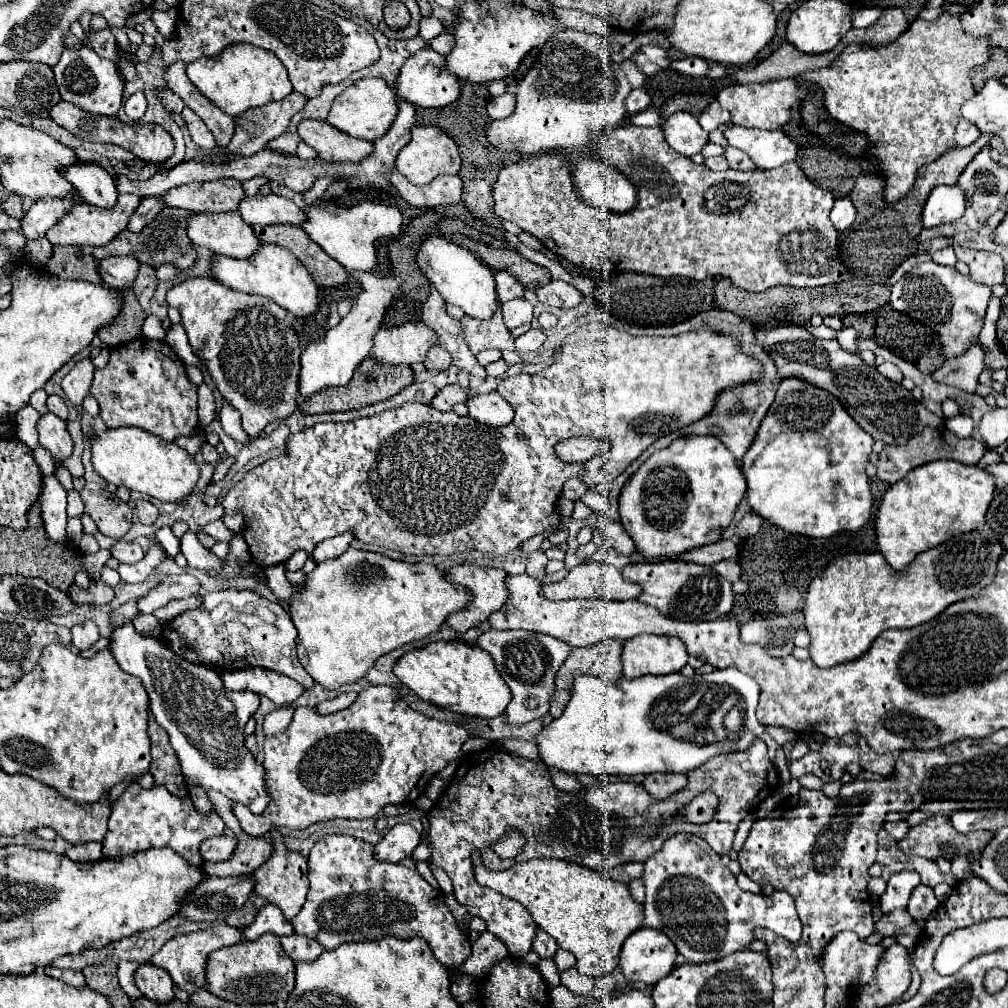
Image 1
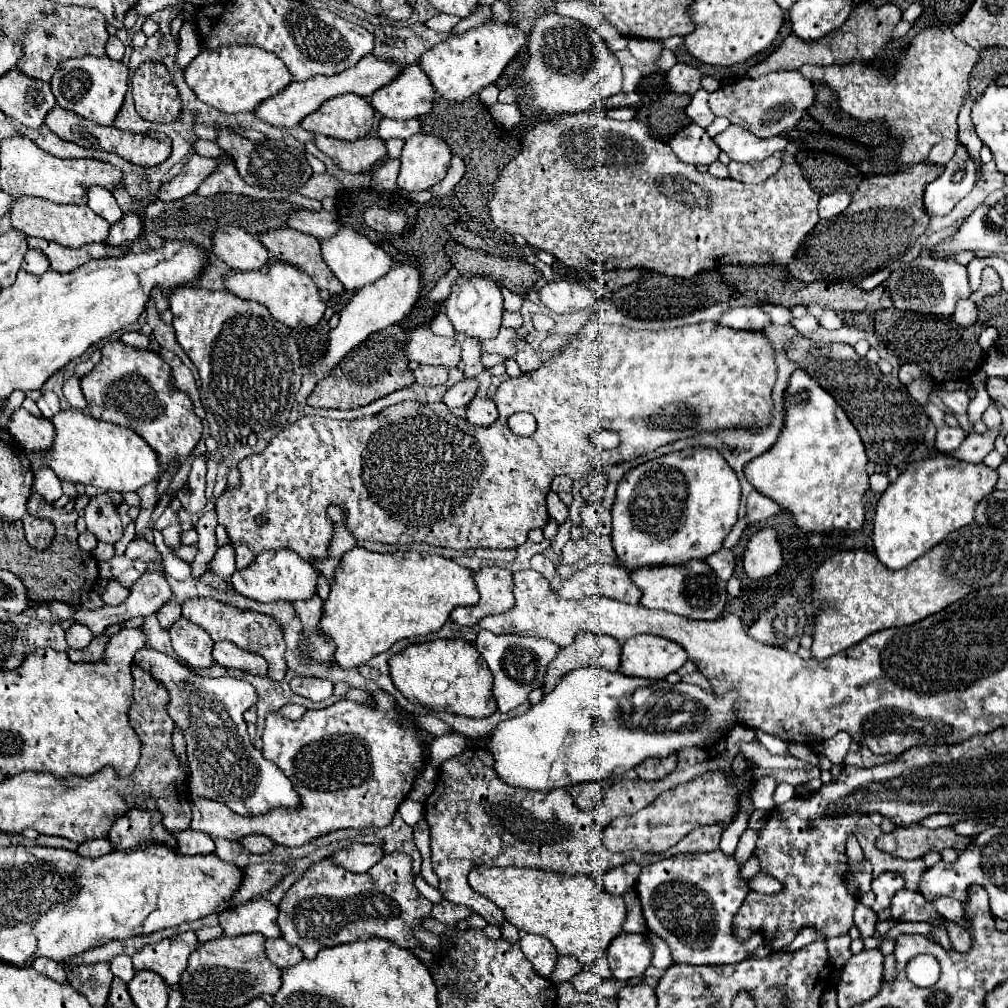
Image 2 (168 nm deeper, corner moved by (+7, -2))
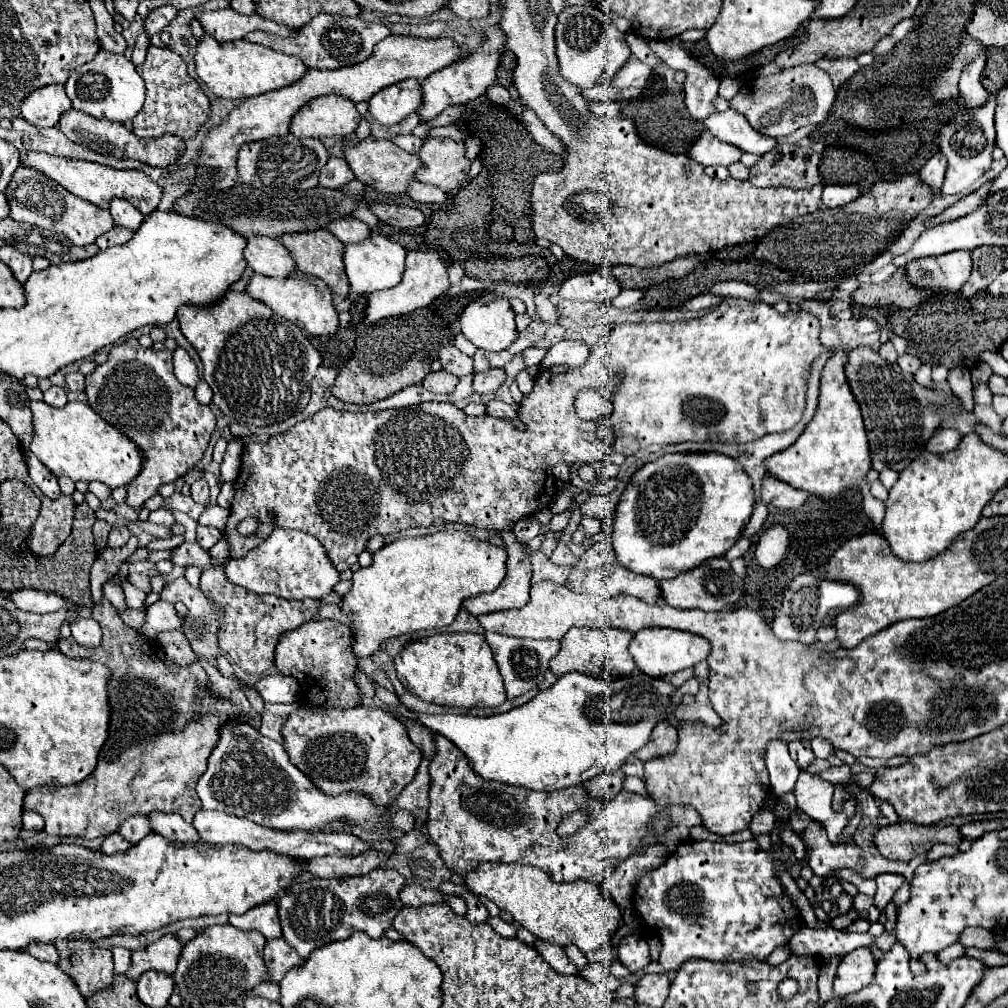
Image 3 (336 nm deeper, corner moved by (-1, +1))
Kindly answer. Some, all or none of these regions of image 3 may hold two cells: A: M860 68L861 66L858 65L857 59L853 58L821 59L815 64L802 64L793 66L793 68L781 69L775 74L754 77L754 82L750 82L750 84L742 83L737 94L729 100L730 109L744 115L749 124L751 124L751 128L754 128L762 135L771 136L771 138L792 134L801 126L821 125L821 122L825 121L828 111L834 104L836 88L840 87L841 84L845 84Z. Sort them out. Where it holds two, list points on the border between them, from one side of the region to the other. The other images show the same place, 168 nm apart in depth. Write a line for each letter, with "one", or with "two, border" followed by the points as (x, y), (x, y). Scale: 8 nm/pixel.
A: two, border (814, 64), (829, 76), (835, 88)

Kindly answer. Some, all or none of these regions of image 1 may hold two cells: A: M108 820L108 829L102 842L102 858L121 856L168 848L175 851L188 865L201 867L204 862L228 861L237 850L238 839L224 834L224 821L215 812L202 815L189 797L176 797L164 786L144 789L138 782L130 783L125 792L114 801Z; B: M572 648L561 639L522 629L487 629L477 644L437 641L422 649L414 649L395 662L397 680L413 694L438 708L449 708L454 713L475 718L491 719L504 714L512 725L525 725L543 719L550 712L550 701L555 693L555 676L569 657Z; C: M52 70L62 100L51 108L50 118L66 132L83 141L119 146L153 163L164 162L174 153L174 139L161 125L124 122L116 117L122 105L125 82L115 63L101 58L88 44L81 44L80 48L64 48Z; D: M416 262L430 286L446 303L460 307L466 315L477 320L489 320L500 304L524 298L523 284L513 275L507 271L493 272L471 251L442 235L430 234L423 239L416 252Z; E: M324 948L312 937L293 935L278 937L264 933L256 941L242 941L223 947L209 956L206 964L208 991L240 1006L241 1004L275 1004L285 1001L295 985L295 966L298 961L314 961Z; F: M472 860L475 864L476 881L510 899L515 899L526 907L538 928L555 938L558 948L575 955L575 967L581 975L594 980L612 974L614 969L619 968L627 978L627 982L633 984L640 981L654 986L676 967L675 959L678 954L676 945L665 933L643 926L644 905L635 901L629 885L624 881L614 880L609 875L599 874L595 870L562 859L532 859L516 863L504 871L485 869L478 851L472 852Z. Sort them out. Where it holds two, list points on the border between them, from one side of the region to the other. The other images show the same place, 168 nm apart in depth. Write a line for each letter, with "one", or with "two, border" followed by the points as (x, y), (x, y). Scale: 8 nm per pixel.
A: two, border (223, 834), (211, 836), (200, 843), (199, 851), (204, 861)
B: two, border (476, 644), (489, 653), (496, 671), (511, 693), (510, 700), (504, 708), (504, 713)
C: two, border (62, 100), (72, 102), (85, 111), (93, 112), (97, 115), (115, 116)
D: two, border (494, 272), (495, 292), (500, 303)
E: two, border (280, 937), (281, 948), (295, 962)
F: two, border (642, 926), (633, 932), (622, 944), (618, 958), (618, 967)

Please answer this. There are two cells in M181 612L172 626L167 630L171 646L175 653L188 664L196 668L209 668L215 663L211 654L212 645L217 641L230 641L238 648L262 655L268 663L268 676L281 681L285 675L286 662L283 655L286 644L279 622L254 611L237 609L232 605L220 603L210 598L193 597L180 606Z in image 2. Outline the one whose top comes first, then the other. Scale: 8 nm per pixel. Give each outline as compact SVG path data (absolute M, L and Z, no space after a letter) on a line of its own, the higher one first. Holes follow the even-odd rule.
M202 597L188 599L184 601L180 608L180 615L186 619L190 619L191 622L199 623L199 626L202 626L203 630L208 631L210 638L212 638L214 642L223 640L230 641L244 651L262 655L268 663L267 675L271 677L271 679L275 679L275 681L282 680L285 675L285 667L287 667L283 656L285 655L286 644L279 622L276 622L272 617L254 611L242 611L242 609L232 607L232 605Z
M179 616L167 630L175 653L196 668L209 668L215 663L211 654L215 643L199 623Z

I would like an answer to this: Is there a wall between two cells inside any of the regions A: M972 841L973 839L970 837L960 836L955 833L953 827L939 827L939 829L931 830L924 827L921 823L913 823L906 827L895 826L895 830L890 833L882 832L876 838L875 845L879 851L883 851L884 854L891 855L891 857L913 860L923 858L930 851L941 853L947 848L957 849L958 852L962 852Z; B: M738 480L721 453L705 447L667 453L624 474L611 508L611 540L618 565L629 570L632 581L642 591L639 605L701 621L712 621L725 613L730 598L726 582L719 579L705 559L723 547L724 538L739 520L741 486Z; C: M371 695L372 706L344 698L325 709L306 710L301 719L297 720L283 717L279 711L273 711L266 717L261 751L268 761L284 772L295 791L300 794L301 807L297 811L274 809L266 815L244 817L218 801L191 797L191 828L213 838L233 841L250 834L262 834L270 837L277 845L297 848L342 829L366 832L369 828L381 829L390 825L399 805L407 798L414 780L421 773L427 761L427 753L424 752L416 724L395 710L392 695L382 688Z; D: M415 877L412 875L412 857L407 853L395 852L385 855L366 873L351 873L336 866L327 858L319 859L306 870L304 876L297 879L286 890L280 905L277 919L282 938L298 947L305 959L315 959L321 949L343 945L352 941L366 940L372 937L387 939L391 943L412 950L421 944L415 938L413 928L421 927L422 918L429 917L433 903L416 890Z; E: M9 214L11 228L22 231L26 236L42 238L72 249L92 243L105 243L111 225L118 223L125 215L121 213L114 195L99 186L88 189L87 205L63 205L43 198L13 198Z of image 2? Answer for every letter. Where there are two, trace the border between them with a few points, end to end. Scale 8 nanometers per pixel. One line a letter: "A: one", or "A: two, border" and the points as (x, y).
A: one
B: two, border (704, 560), (702, 558), (691, 558), (681, 564), (642, 566), (630, 572)
C: one
D: one
E: two, border (87, 203), (98, 214), (110, 225)

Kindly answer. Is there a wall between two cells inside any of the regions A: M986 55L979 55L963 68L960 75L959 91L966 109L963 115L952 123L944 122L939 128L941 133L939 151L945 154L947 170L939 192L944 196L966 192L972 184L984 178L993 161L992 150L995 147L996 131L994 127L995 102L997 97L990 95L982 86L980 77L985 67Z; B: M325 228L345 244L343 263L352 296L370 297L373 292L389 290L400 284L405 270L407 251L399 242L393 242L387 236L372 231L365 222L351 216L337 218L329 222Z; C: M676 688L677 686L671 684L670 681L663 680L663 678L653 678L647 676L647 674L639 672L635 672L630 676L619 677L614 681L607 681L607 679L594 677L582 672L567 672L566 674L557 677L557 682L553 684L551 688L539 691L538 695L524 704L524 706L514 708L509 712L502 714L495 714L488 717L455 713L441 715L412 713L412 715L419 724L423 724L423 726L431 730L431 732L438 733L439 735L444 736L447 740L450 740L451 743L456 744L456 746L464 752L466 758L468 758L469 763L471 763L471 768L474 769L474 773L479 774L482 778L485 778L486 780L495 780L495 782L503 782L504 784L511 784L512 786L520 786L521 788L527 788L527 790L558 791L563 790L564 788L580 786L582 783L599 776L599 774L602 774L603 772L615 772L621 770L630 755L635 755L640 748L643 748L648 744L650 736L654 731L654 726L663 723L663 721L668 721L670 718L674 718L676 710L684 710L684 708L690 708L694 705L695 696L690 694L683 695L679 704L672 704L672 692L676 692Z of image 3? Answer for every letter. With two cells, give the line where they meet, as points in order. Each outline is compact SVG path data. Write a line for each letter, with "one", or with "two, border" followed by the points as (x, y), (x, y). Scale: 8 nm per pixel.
A: two, border (991, 95), (983, 106), (973, 111), (966, 110)
B: two, border (371, 230), (364, 239), (345, 244)
C: one

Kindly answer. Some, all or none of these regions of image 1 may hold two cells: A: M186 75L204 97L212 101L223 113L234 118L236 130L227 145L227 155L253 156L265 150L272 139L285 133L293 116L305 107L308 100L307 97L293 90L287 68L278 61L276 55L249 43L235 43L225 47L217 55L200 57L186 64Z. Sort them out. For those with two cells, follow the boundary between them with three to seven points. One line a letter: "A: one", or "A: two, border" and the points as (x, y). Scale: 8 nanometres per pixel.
A: two, border (293, 91), (291, 90), (279, 100), (271, 100), (260, 106), (248, 108), (234, 118)

